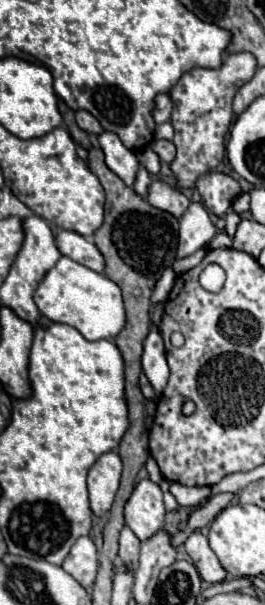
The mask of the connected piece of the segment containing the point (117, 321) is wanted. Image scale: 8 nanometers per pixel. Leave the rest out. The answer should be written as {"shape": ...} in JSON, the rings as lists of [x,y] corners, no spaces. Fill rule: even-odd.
{"shape":[[[62,256],[58,264],[44,276],[40,282],[34,302],[38,310],[50,318],[52,322],[62,322],[74,326],[86,340],[110,340],[116,338],[118,332],[124,328],[124,304],[122,292],[116,282],[112,282],[106,274],[94,272],[68,256]]]}

